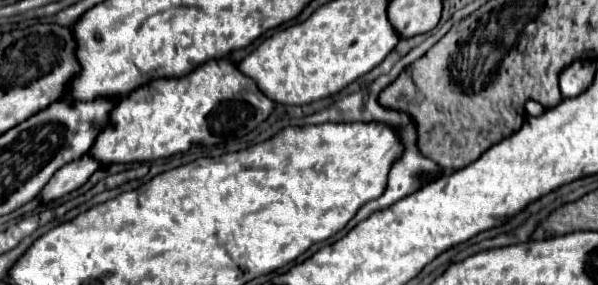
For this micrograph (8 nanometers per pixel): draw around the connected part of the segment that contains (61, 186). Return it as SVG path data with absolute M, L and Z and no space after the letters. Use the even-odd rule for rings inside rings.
M87 154L81 156L79 160L65 164L63 168L59 168L59 172L55 172L55 176L51 176L51 180L43 186L43 192L39 194L41 202L49 202L55 198L61 198L63 194L69 194L73 190L77 190L79 186L83 186L87 182L87 178L99 168L99 164L95 160L91 160Z

